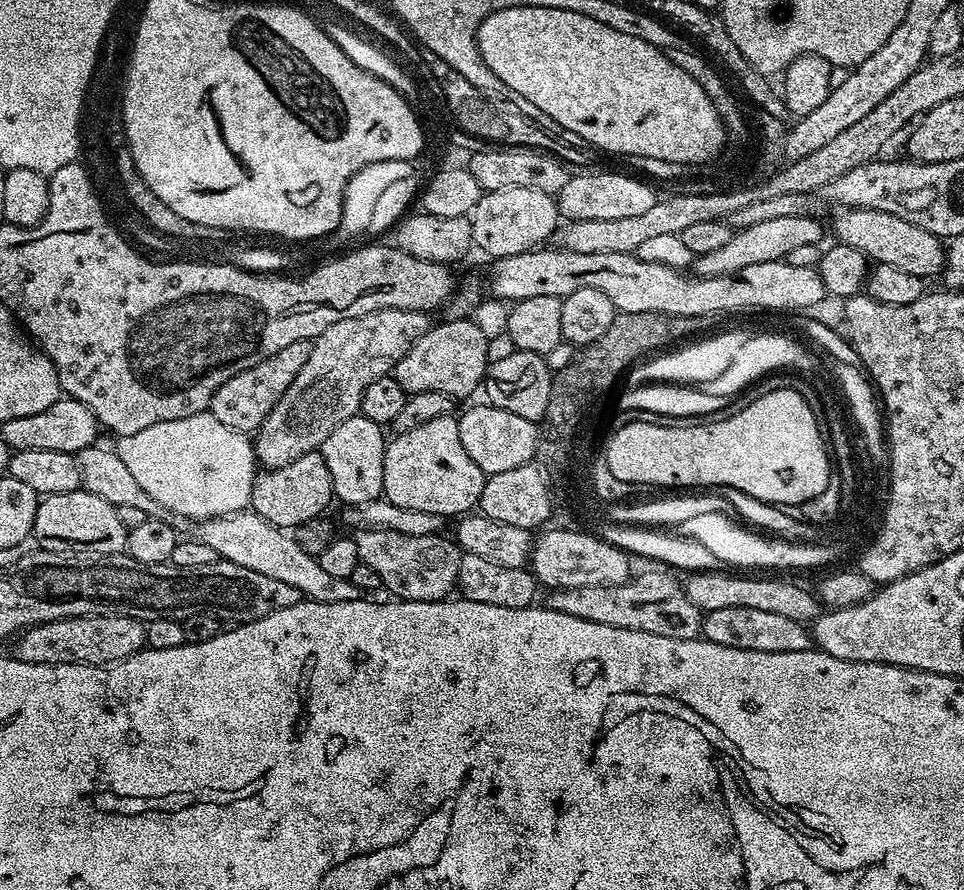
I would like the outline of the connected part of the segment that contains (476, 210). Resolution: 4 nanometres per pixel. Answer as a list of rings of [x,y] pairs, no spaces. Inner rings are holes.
[[[514,186],[506,190],[484,192],[472,208],[470,219],[473,245],[489,252],[492,258],[499,258],[530,252],[551,241],[562,217],[560,207],[550,194],[542,194],[542,190],[530,190],[526,186]]]

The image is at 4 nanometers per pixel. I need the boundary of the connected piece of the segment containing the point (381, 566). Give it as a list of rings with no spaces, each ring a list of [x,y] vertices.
[[[361,527],[354,539],[358,546],[361,564],[370,566],[370,570],[378,573],[383,591],[393,592],[397,601],[401,600],[442,600],[453,595],[457,587],[458,566],[462,555],[455,539],[448,540],[444,534],[410,537],[409,534],[396,533],[392,529]]]

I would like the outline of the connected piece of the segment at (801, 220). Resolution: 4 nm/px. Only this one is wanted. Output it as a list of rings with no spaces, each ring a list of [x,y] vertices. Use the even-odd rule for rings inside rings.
[[[786,215],[739,229],[722,248],[695,257],[692,265],[693,273],[702,277],[714,277],[718,274],[737,272],[745,266],[783,259],[785,254],[797,247],[820,244],[823,241],[824,228],[816,219],[815,215]]]

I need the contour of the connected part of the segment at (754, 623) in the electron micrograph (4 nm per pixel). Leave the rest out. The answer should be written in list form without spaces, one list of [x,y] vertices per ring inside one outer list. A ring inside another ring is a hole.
[[[726,606],[726,610],[703,613],[700,636],[705,640],[738,650],[758,650],[770,654],[798,654],[813,647],[814,637],[803,620],[773,614],[771,610],[750,610],[750,606]]]

